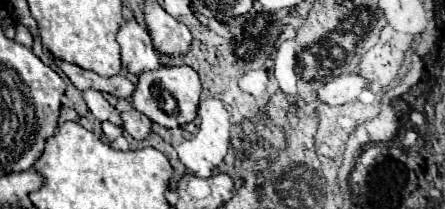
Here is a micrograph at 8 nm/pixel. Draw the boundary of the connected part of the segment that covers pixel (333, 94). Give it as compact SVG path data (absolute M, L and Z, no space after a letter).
M360 75L336 77L318 89L318 99L328 105L342 105L348 101L354 101L366 85L368 83Z

